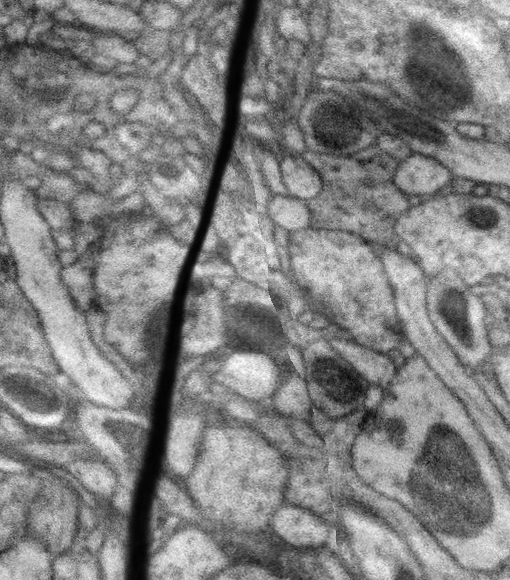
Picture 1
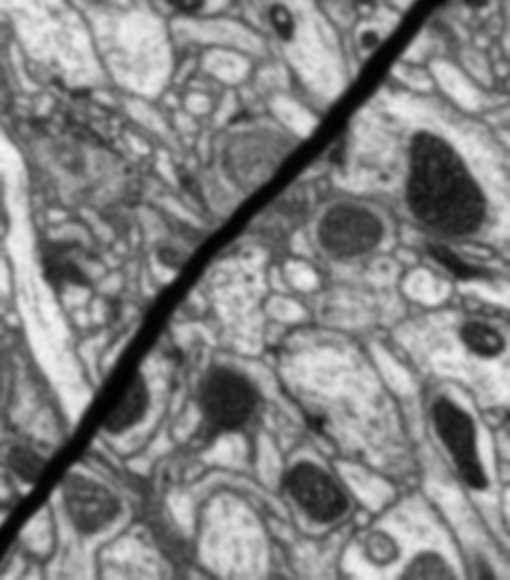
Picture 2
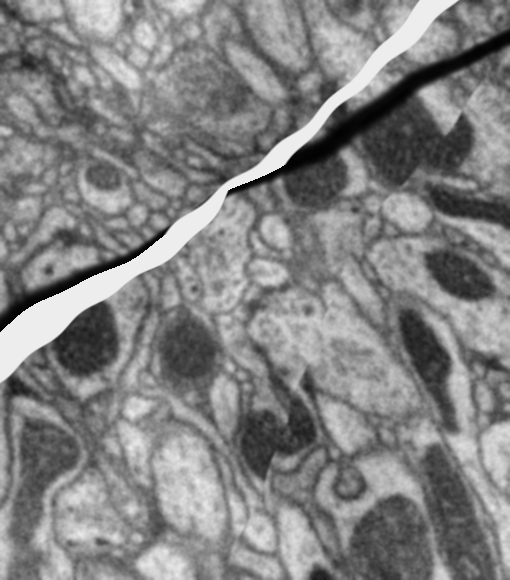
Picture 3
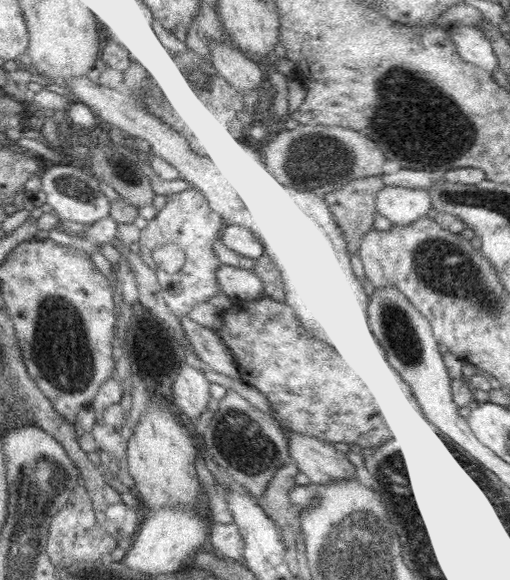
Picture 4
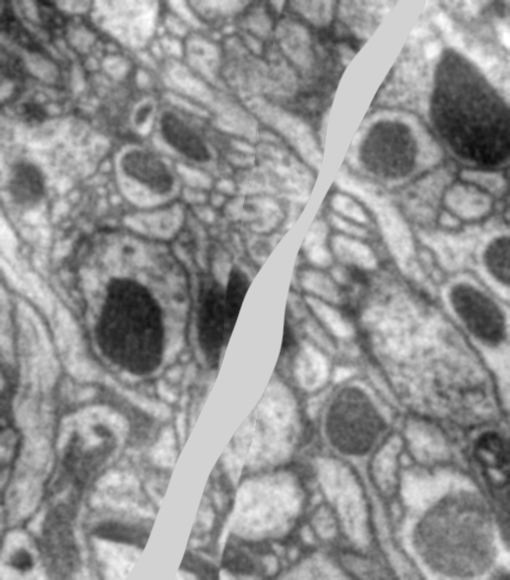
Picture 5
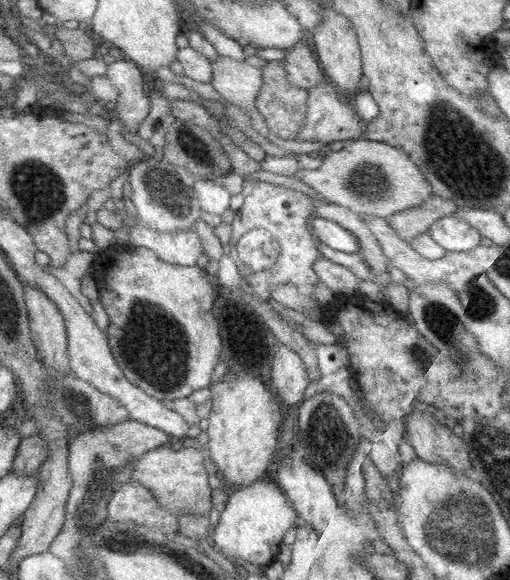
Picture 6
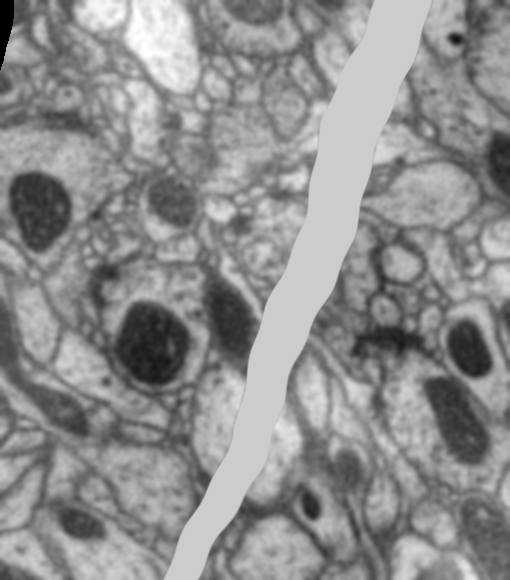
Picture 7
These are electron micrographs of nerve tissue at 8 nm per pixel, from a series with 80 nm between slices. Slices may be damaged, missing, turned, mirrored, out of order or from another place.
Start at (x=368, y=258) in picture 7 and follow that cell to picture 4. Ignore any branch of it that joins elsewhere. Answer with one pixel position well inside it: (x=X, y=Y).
(x=186, y=221)

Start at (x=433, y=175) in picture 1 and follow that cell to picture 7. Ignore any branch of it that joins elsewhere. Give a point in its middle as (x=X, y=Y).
(x=503, y=238)

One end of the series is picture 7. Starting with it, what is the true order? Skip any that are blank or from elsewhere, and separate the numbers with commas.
7, 6, 5, 4, 3, 2, 1

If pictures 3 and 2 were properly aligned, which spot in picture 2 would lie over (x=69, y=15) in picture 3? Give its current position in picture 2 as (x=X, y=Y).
(x=119, y=89)

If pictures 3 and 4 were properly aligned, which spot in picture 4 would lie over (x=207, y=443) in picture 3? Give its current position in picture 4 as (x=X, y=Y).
(x=178, y=435)

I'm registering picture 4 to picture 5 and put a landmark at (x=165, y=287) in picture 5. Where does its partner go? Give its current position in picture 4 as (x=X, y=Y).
(x=95, y=303)

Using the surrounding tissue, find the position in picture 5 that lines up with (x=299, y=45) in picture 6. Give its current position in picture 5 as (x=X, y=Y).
(x=262, y=16)

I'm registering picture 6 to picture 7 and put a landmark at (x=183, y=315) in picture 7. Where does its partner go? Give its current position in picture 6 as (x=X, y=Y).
(x=188, y=322)

